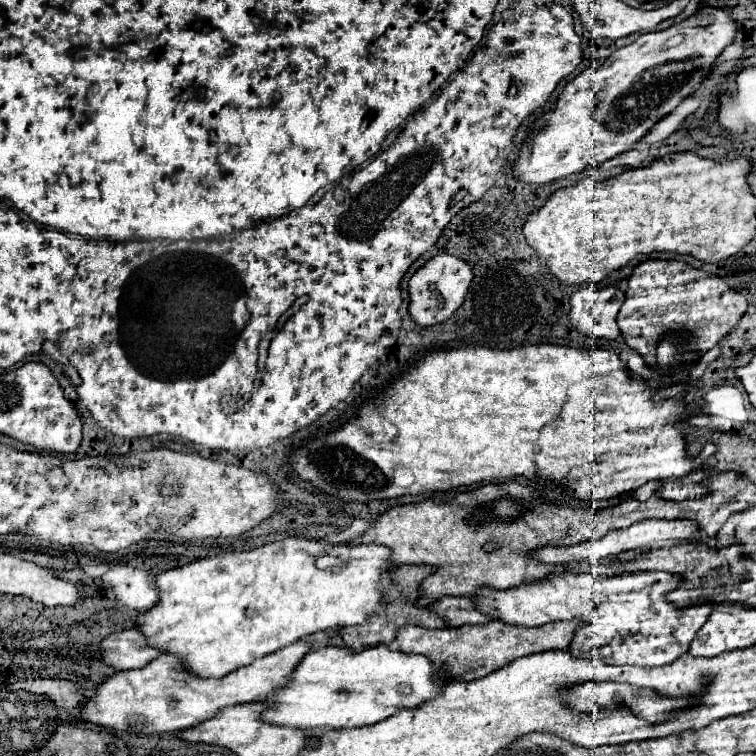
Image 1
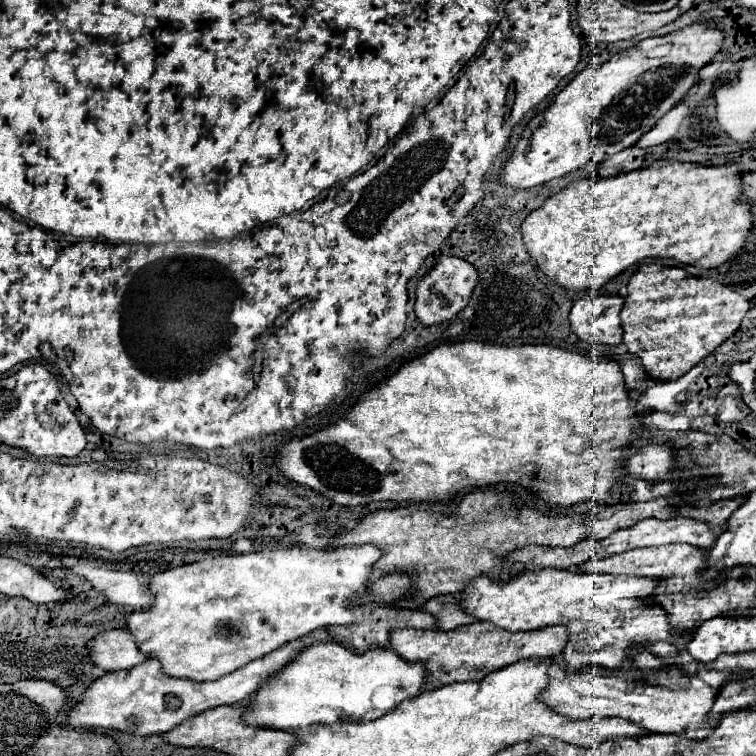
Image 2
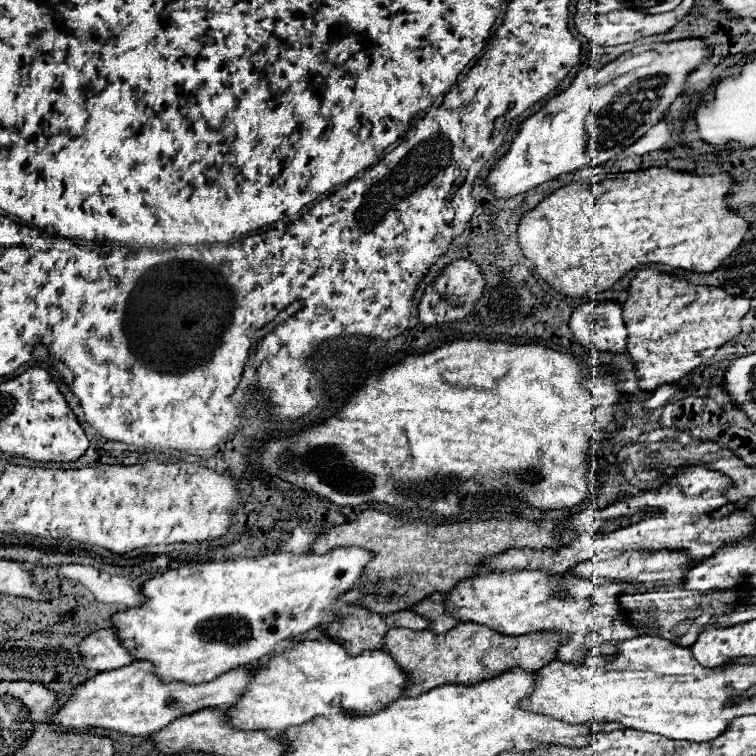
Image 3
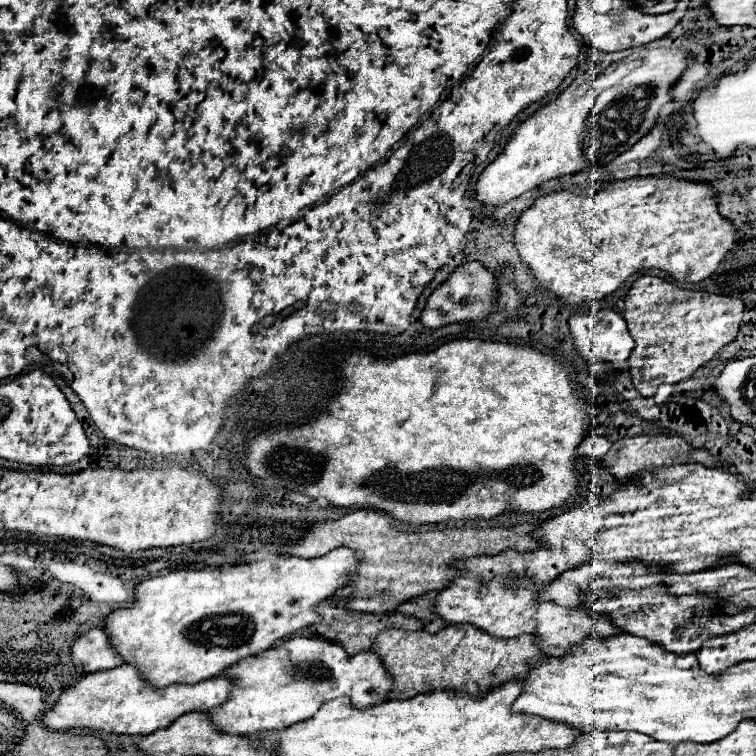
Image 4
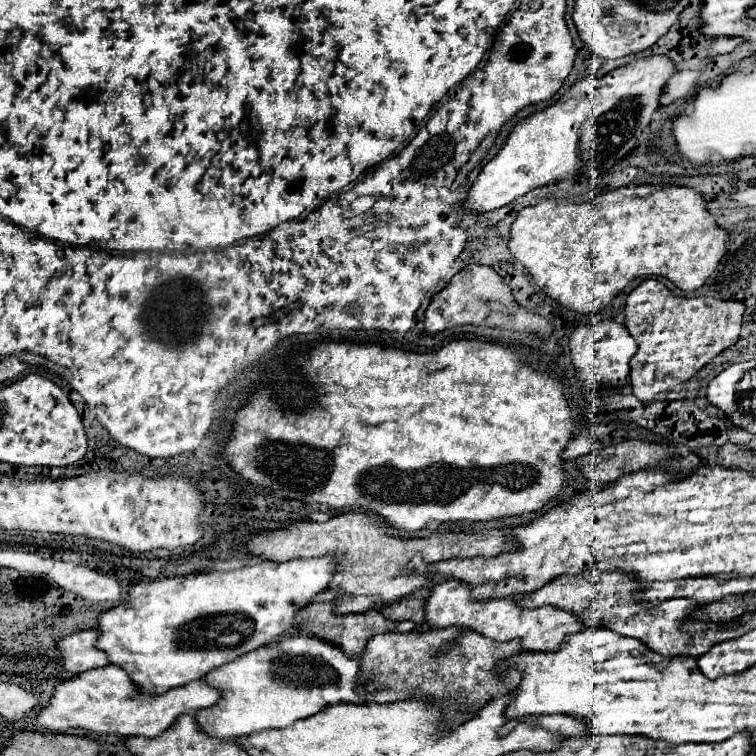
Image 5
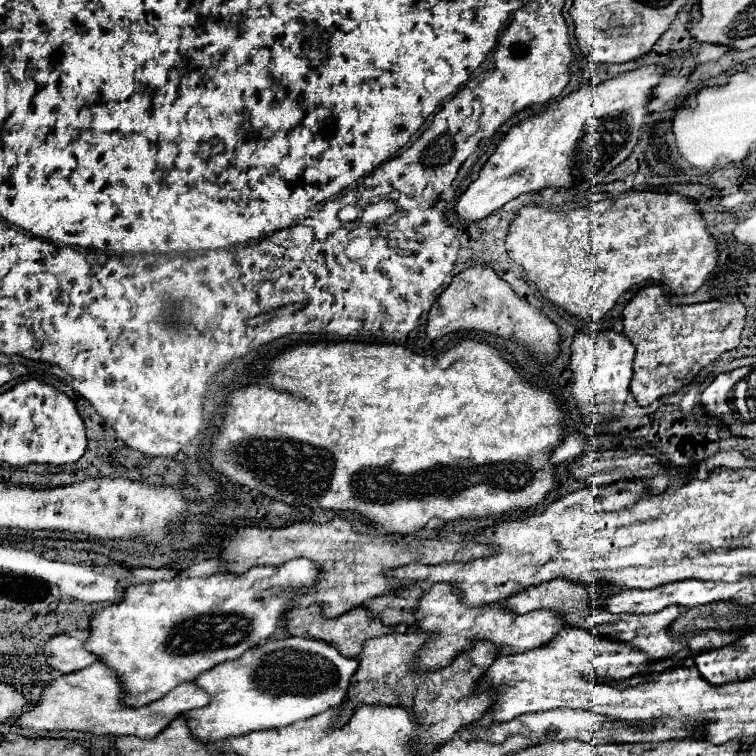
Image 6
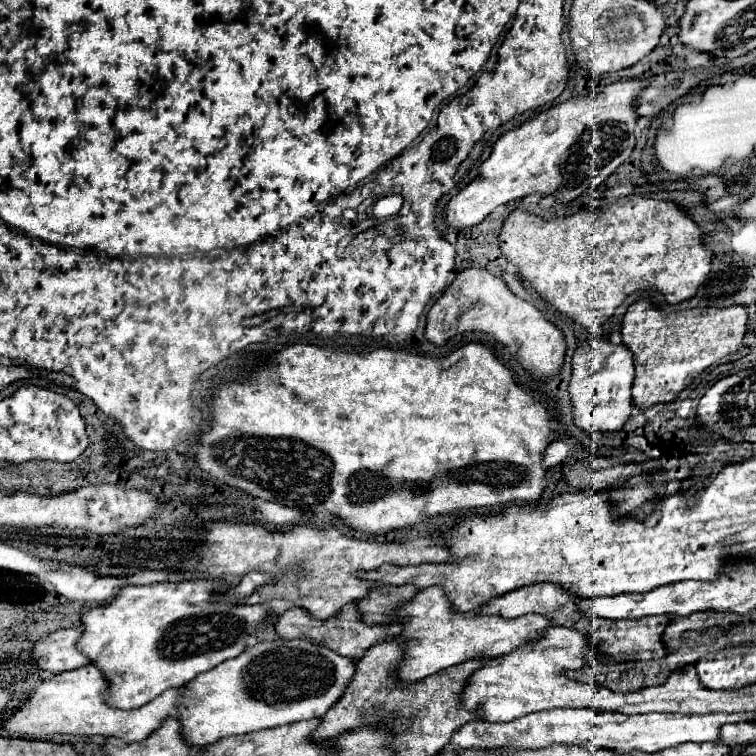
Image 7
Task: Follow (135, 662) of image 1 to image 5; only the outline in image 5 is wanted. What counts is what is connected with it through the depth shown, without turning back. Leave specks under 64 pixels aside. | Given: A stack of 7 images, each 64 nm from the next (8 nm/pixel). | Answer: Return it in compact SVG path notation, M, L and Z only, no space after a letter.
M82 630L58 640L56 648L60 650L62 668L72 674L80 674L92 668L108 666L110 662L106 654L96 648L96 638L98 638L96 630Z

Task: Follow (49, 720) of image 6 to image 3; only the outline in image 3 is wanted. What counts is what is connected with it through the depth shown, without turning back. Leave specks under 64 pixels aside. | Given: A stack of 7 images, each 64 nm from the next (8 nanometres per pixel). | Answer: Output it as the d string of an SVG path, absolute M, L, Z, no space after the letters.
M134 662L130 666L110 670L110 672L98 672L94 678L88 678L82 686L74 690L74 694L62 704L62 708L52 716L50 722L56 726L62 726L64 730L86 730L86 728L110 728L118 730L122 734L130 736L150 736L158 732L160 728L166 728L170 722L174 722L180 716L198 712L202 708L226 708L238 700L238 696L244 692L246 684L250 680L250 666L240 666L236 670L230 670L210 682L204 684L186 684L186 682L160 682L154 674L154 666L150 662Z

